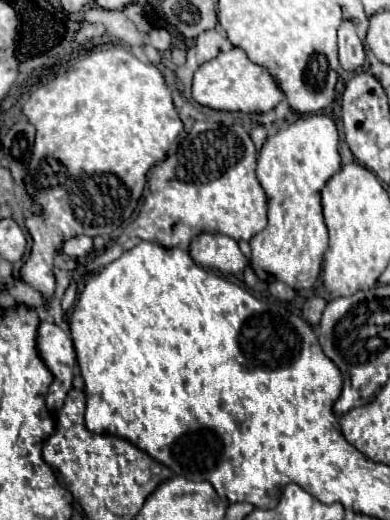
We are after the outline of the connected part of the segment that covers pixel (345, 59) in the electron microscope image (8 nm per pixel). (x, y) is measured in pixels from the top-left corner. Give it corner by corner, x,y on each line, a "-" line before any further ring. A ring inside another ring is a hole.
344,20
338,28
338,50
340,50
340,64
344,70
354,72
364,64
364,46
356,34
356,26
350,20

